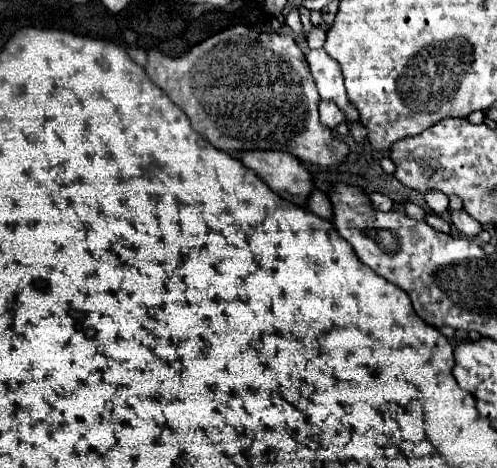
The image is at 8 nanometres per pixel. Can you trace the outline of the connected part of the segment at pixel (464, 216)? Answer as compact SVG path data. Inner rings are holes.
M465 209L453 211L451 221L457 227L457 231L461 231L463 235L469 235L469 237L475 237L479 233L479 229L481 229L481 223L477 219L473 219Z

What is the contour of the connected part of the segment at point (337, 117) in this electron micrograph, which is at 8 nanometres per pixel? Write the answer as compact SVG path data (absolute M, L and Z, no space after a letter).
M321 101L319 103L319 117L325 127L335 129L339 123L345 121L345 111L339 109L333 101Z

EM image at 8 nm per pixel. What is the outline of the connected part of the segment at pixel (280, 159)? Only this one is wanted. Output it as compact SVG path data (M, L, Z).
M237 151L237 159L255 171L277 195L285 201L305 207L305 199L311 193L311 177L297 157L285 151Z

